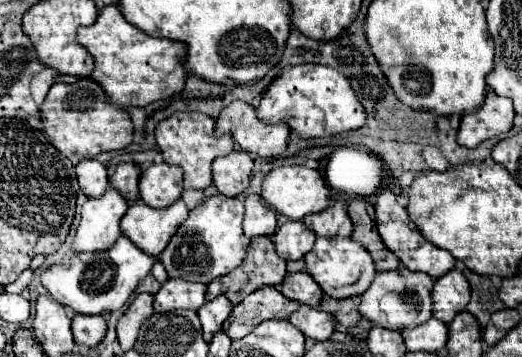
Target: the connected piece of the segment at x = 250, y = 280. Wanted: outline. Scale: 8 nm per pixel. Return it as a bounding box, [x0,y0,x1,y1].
[205,238,285,304]

